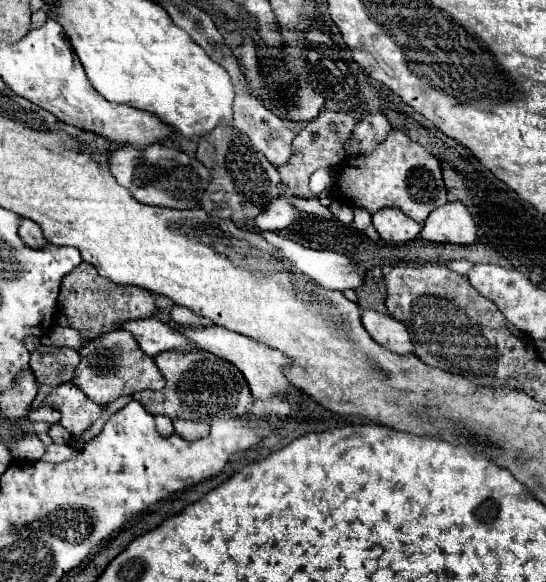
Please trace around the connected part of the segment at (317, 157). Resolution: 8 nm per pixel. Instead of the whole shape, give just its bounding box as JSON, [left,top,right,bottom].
[278,111,356,220]

